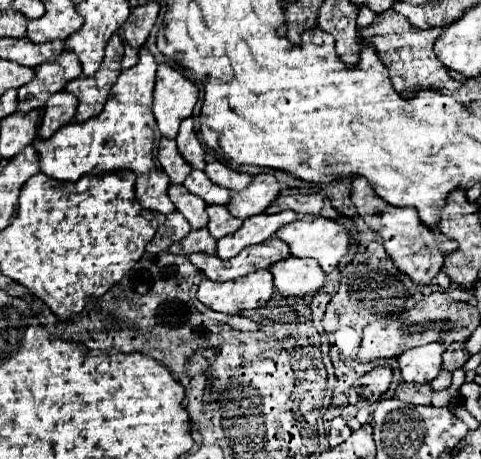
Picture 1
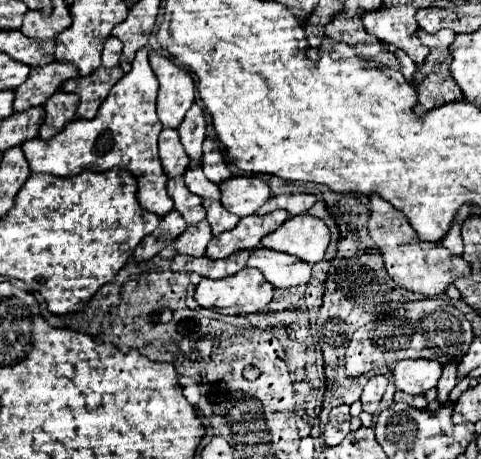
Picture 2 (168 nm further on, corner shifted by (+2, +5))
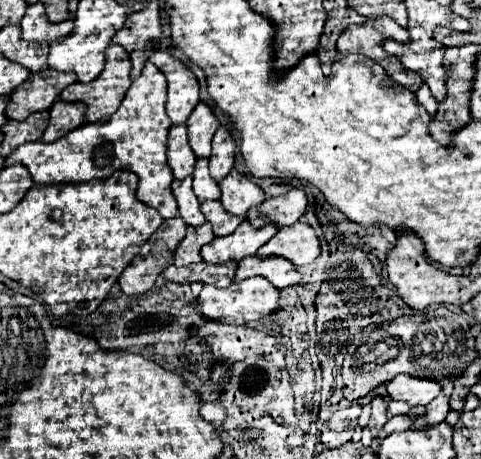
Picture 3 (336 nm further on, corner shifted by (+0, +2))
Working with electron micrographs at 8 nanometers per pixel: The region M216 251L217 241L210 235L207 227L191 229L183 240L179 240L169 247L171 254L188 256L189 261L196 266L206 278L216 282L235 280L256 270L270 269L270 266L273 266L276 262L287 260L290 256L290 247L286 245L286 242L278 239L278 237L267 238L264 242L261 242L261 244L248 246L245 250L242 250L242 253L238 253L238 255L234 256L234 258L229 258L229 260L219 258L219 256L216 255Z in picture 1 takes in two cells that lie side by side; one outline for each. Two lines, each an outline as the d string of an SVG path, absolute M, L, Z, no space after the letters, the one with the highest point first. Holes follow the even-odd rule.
M207 227L191 229L183 240L171 244L169 252L175 255L190 255L194 253L204 253L216 255L217 241L214 239Z
M278 237L267 238L261 244L248 246L242 253L223 260L218 255L194 253L188 255L189 261L203 273L206 278L216 282L235 280L250 272L270 269L270 266L287 260L290 247Z

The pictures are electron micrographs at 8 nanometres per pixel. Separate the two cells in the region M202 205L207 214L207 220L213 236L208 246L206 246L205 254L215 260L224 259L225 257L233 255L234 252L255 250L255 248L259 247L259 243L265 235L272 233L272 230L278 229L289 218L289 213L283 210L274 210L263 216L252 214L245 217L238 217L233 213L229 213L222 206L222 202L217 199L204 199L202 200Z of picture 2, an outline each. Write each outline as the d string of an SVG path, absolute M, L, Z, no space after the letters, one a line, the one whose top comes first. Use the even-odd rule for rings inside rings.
M204 199L202 200L202 205L207 214L207 220L211 228L212 236L219 236L221 233L235 229L236 224L239 223L241 219L241 217L229 213L229 211L222 206L220 200Z
M274 210L266 215L256 214L241 217L235 229L213 236L206 246L205 254L211 259L224 259L234 252L255 250L265 235L278 229L289 218L289 213Z

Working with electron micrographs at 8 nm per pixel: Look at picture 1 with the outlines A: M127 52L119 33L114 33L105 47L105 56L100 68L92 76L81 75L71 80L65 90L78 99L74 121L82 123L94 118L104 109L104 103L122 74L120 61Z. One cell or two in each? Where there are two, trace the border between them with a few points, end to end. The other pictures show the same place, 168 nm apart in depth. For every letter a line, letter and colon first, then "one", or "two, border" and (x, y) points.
A: one

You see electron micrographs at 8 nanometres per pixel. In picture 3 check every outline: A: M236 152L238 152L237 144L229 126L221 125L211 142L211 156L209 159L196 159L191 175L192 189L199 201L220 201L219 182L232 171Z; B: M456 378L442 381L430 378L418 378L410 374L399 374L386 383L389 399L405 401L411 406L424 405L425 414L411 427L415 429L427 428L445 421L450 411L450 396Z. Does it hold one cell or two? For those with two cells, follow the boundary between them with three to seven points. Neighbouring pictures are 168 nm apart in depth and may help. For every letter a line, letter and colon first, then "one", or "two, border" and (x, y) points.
A: two, border (209, 159), (209, 175), (218, 183)
B: two, border (442, 382), (439, 394), (425, 406)

